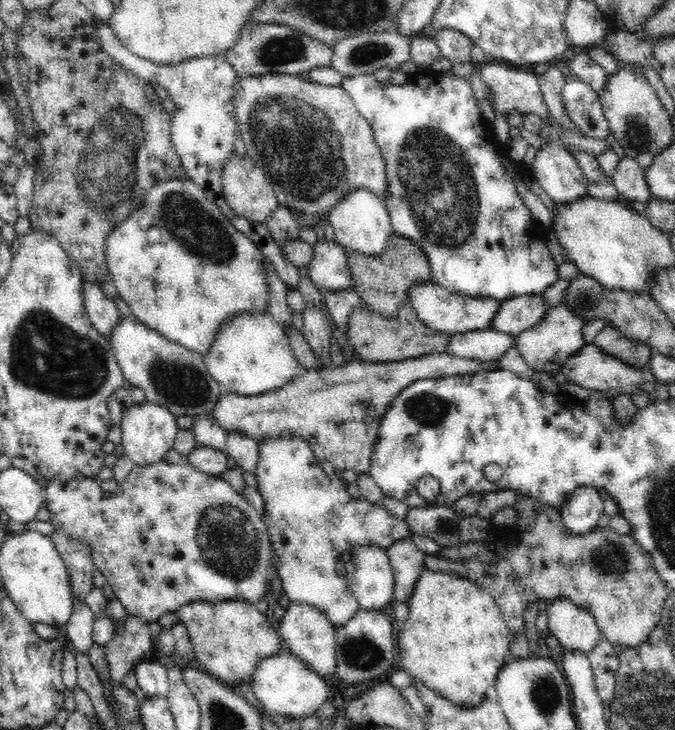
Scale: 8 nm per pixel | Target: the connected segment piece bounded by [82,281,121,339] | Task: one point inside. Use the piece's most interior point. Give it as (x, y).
(102, 311)

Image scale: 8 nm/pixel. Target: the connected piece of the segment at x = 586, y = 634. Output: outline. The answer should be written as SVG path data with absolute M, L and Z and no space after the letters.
M553 600L545 613L549 626L547 634L555 637L568 652L590 654L602 640L602 632L592 613L571 600Z

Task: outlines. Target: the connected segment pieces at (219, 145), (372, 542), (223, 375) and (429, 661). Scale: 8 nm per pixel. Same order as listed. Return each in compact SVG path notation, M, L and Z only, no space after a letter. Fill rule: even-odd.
M95 20L95 36L98 37L99 44L112 60L118 61L120 65L126 68L130 75L136 75L140 78L150 81L153 85L159 84L163 86L168 92L169 97L175 104L174 112L169 114L169 138L172 139L173 150L176 150L176 156L180 159L181 170L188 175L190 180L194 181L203 191L204 194L212 201L219 205L219 209L224 216L232 222L236 230L240 230L246 237L251 238L252 242L259 244L260 249L263 250L264 258L274 266L278 277L282 279L290 290L298 289L298 282L300 282L300 272L294 264L288 263L282 257L280 247L273 240L271 233L264 223L254 223L251 220L246 220L243 216L238 216L229 206L224 197L223 191L223 172L226 162L232 158L232 150L234 150L234 136L238 130L238 116L235 116L235 96L236 84L238 84L238 72L232 68L230 61L226 60L225 55L210 55L203 56L198 59L186 59L182 63L174 66L157 66L146 59L141 59L140 56L132 54L121 42L119 38L113 33L110 27L106 27L104 23L98 23Z
M302 437L268 438L258 441L258 446L260 458L253 473L258 482L258 492L264 499L264 514L261 514L261 519L267 526L274 552L270 565L276 568L288 600L303 601L320 609L332 624L343 626L360 610L360 605L349 591L347 579L336 572L336 562L346 550L352 550L352 546L387 548L397 540L408 538L411 534L408 523L404 519L393 517L380 503L370 504L364 498L353 499L347 491L345 481L326 474L320 465L321 461Z
M244 312L226 322L214 346L203 355L203 362L209 375L221 386L223 392L238 393L242 396L275 391L292 382L303 371L292 352L287 332L267 312Z
M425 567L416 581L411 598L405 603L408 605L408 616L397 633L399 668L405 670L412 680L424 683L452 703L466 708L478 708L488 694L493 694L506 652L511 647L511 632L495 596L471 580L452 574L452 571L434 572Z

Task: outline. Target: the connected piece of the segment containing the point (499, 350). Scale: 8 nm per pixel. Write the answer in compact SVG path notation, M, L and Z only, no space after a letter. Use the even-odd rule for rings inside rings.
M488 328L484 331L468 331L467 333L450 334L450 344L448 344L448 354L460 356L464 359L476 360L479 362L496 361L502 358L503 354L515 347L514 335L498 332L495 328Z

